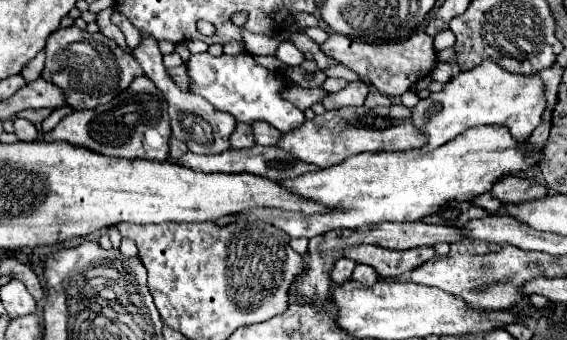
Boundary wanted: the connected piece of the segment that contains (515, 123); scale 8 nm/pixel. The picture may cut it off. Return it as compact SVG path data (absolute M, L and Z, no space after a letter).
M482 62L474 70L456 74L442 92L420 100L412 108L412 118L414 126L426 136L420 150L430 152L474 126L506 126L514 140L526 142L532 130L542 122L540 116L544 108L544 86L540 78L510 74L494 62Z

